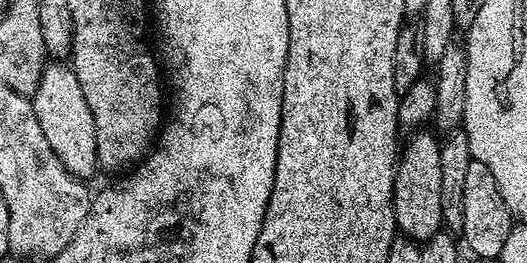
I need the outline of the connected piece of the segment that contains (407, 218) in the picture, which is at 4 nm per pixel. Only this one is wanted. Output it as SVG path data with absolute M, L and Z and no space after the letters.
M429 129L411 133L405 139L394 177L394 224L405 237L421 244L443 229L440 208L440 142Z

